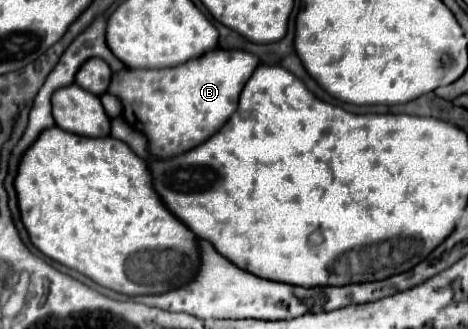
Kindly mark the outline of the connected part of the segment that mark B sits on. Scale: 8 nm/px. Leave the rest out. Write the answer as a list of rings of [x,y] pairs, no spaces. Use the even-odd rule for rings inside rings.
[[[214,48],[208,54],[202,54],[200,58],[188,60],[182,66],[172,66],[168,70],[122,68],[120,72],[112,74],[108,92],[120,98],[124,120],[148,138],[150,152],[156,158],[168,158],[170,154],[176,156],[204,142],[206,138],[210,138],[210,134],[214,134],[214,130],[218,130],[230,118],[230,114],[236,110],[236,102],[240,98],[240,90],[244,88],[244,82],[248,82],[248,78],[252,76],[258,64],[260,58],[254,56],[252,52]]]

